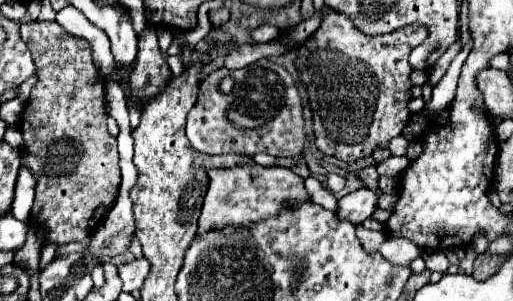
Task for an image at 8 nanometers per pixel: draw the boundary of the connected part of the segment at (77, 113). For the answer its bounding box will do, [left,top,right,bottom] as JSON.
[20,20,120,246]

